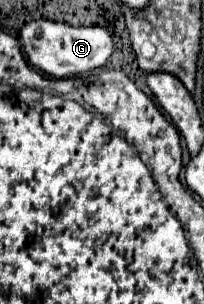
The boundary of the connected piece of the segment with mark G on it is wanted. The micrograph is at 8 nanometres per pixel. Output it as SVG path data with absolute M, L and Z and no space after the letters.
M35 20L20 30L19 37L28 61L53 78L79 76L95 68L101 68L113 54L111 34L101 26L73 28L63 22Z

